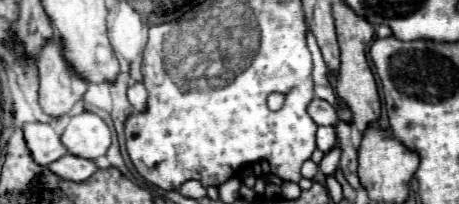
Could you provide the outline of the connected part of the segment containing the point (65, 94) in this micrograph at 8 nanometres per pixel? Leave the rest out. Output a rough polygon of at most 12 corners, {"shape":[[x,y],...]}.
{"shape":[[58,39],[36,65],[42,111],[68,115],[88,83],[68,67]]}

